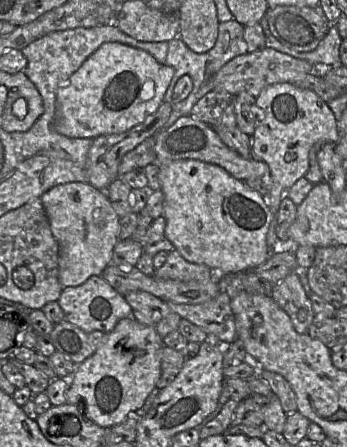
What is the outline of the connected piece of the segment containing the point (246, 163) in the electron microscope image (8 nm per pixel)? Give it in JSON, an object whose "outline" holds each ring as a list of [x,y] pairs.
{"outline":[[[182,116],[169,128],[158,131],[155,135],[154,150],[158,164],[171,163],[172,161],[183,159],[199,160],[218,165],[241,181],[260,178],[263,182],[263,187],[270,193],[272,180],[270,168],[265,162],[257,160],[255,157],[244,158],[240,156],[221,141],[212,127],[191,116]]]}

